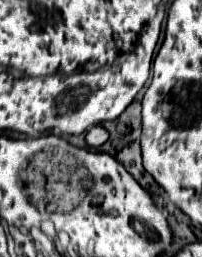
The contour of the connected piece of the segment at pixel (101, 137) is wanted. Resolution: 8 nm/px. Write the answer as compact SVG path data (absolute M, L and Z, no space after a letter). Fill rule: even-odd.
M103 126L91 128L91 130L87 132L87 136L85 136L85 140L87 140L87 144L89 144L91 148L99 148L101 144L107 142L107 138L109 138L109 134L107 134L107 130L105 130Z

